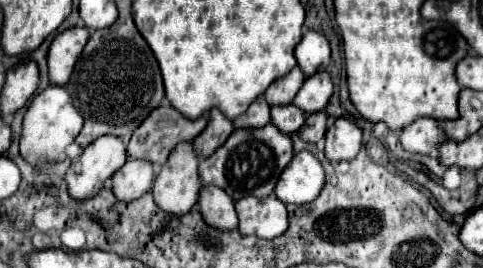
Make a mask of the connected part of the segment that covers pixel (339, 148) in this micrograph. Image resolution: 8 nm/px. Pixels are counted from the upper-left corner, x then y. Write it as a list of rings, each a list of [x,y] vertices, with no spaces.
[[[337,118],[325,134],[325,158],[329,162],[353,160],[361,150],[361,128],[347,118]]]

